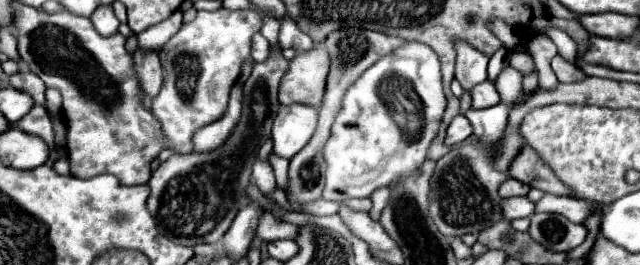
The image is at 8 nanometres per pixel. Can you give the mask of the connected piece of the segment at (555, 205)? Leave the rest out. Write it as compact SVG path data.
M546 194L540 202L536 202L536 212L558 212L578 224L584 222L598 208L600 206L596 206L594 202L590 204L586 200L578 200L570 196L554 196L554 194Z

